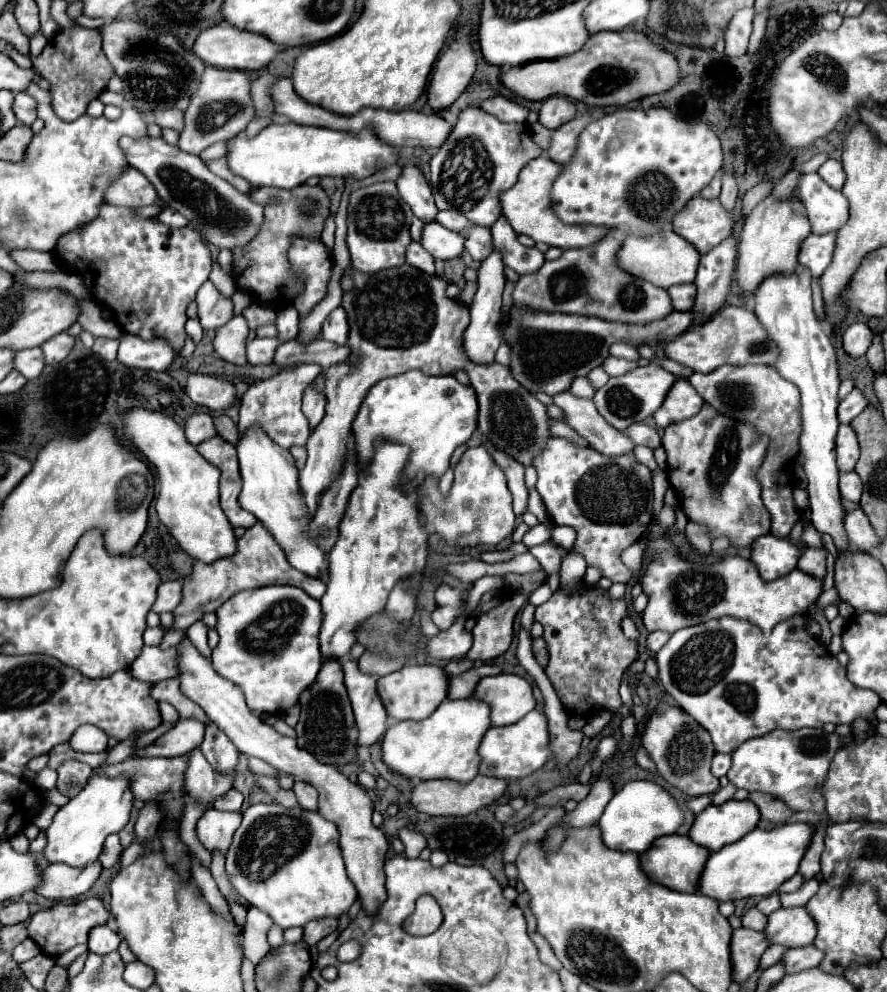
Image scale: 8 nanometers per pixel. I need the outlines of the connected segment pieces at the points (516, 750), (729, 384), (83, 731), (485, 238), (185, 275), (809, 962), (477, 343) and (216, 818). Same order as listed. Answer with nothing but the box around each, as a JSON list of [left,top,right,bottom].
[[480,710,552,778],[688,366,800,538],[70,726,108,752],[465,224,494,262],[54,202,212,354],[780,944,824,974],[464,252,506,364],[196,808,242,854]]

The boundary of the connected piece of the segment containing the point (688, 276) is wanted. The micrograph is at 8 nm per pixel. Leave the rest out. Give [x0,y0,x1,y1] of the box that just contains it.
[618,230,700,288]

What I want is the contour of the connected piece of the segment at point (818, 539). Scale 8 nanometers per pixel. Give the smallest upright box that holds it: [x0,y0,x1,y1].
[802,506,825,548]

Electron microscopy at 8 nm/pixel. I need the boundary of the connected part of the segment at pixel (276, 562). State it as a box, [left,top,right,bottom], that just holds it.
[164,522,326,632]

